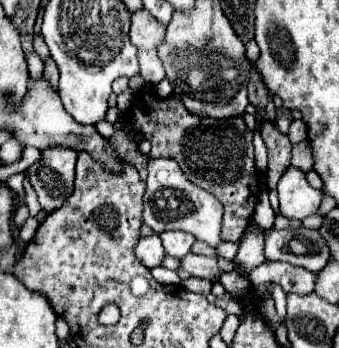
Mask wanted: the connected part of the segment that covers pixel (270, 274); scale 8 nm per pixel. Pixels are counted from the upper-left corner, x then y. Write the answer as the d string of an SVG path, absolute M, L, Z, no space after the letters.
M265 260L257 268L249 272L249 280L253 286L261 284L279 284L285 292L295 294L311 294L315 284L315 274L303 270L299 266L291 266L287 262L269 262Z

